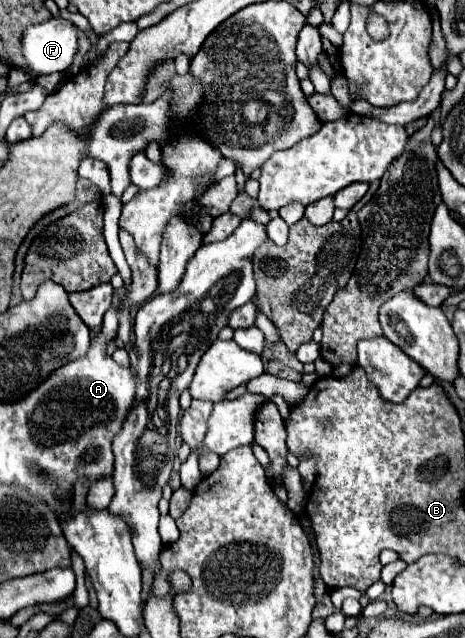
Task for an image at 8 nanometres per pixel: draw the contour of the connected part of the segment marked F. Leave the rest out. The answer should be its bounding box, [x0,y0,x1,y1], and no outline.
[21,18,79,74]

